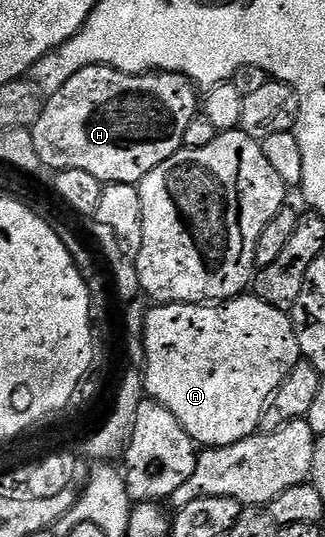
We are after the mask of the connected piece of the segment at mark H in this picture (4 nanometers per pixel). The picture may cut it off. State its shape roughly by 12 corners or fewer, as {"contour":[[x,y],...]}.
{"contour":[[81,68],[30,127],[51,172],[136,185],[201,110],[184,74]]}

